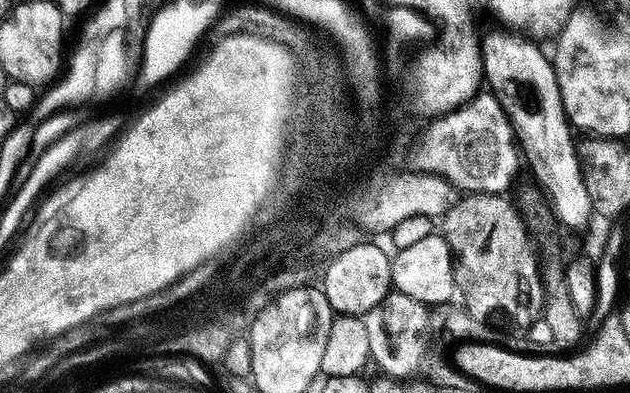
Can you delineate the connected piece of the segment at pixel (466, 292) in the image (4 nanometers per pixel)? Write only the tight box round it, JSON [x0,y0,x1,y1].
[440,193,542,329]

